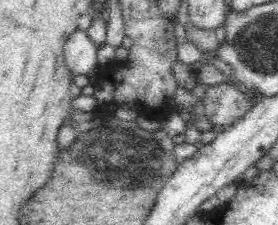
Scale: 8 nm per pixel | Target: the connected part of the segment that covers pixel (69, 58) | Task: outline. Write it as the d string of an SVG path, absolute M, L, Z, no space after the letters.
M76 27L66 39L63 46L63 59L66 68L77 74L92 76L92 70L96 66L96 43L92 41L88 33Z

